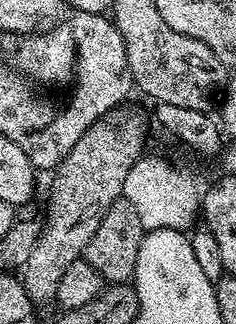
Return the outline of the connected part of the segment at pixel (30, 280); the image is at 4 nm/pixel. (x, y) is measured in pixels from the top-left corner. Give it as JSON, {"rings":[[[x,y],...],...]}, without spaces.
{"rings":[[[126,109],[112,110],[99,122],[93,122],[88,132],[84,132],[80,140],[76,140],[72,152],[68,152],[68,156],[64,156],[62,163],[53,171],[54,179],[50,182],[50,199],[46,202],[46,218],[44,217],[42,222],[40,240],[36,240],[32,253],[20,270],[22,287],[35,304],[53,303],[57,299],[60,280],[64,280],[64,272],[68,272],[68,268],[72,268],[72,264],[85,255],[88,240],[92,240],[96,228],[100,228],[103,212],[122,197],[124,179],[128,177],[128,172],[132,172],[132,164],[136,164],[139,158],[143,157],[142,145],[146,142],[146,122],[136,111]]]}

